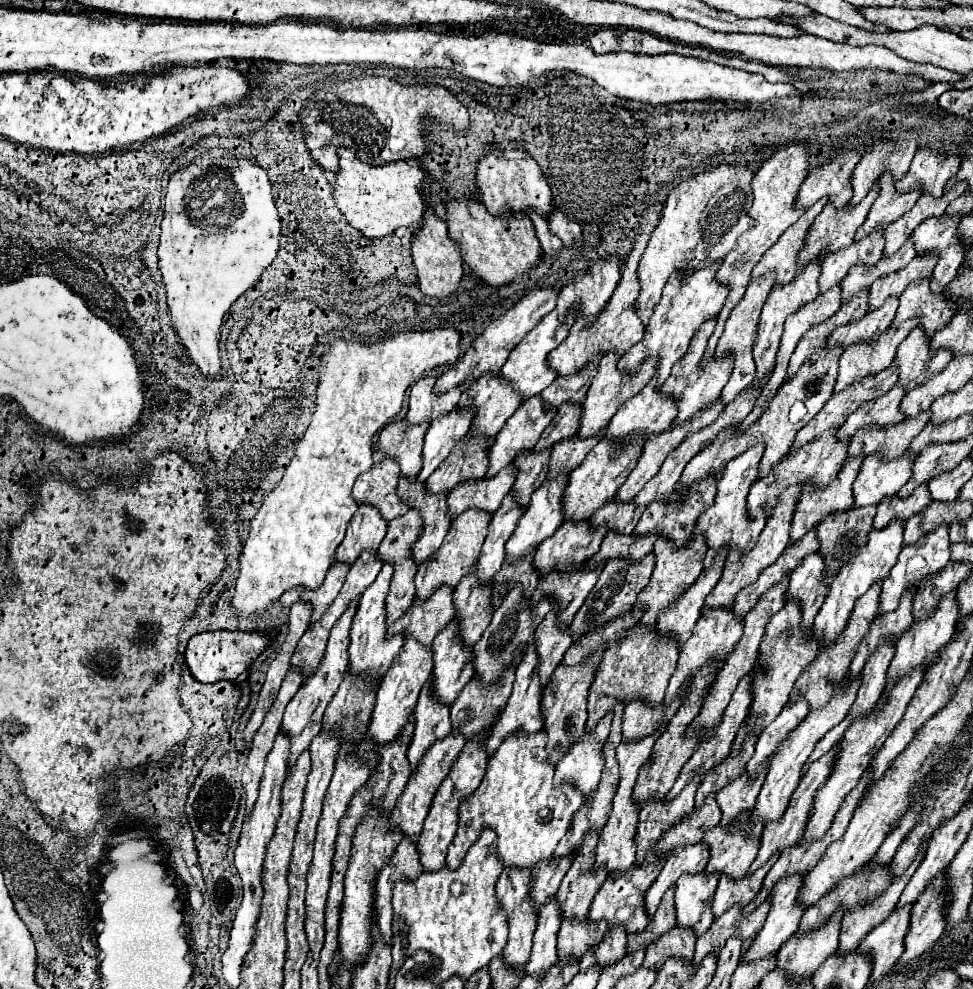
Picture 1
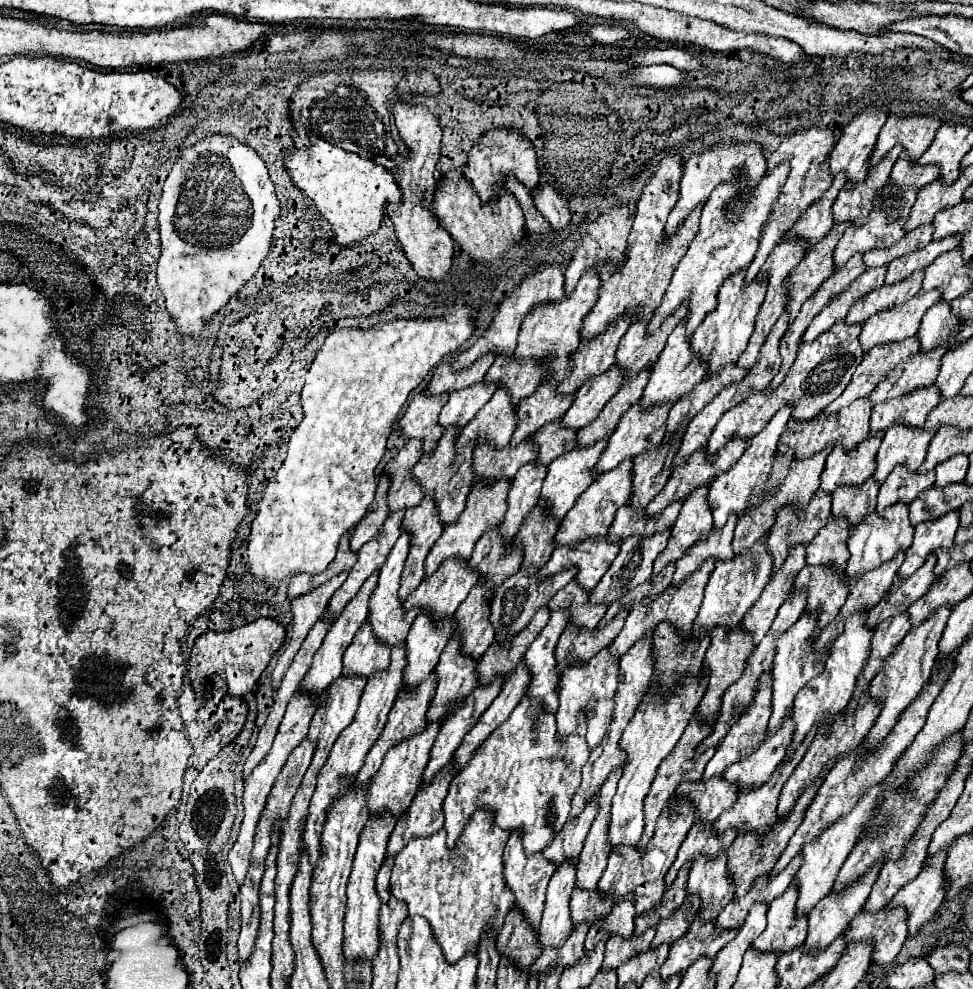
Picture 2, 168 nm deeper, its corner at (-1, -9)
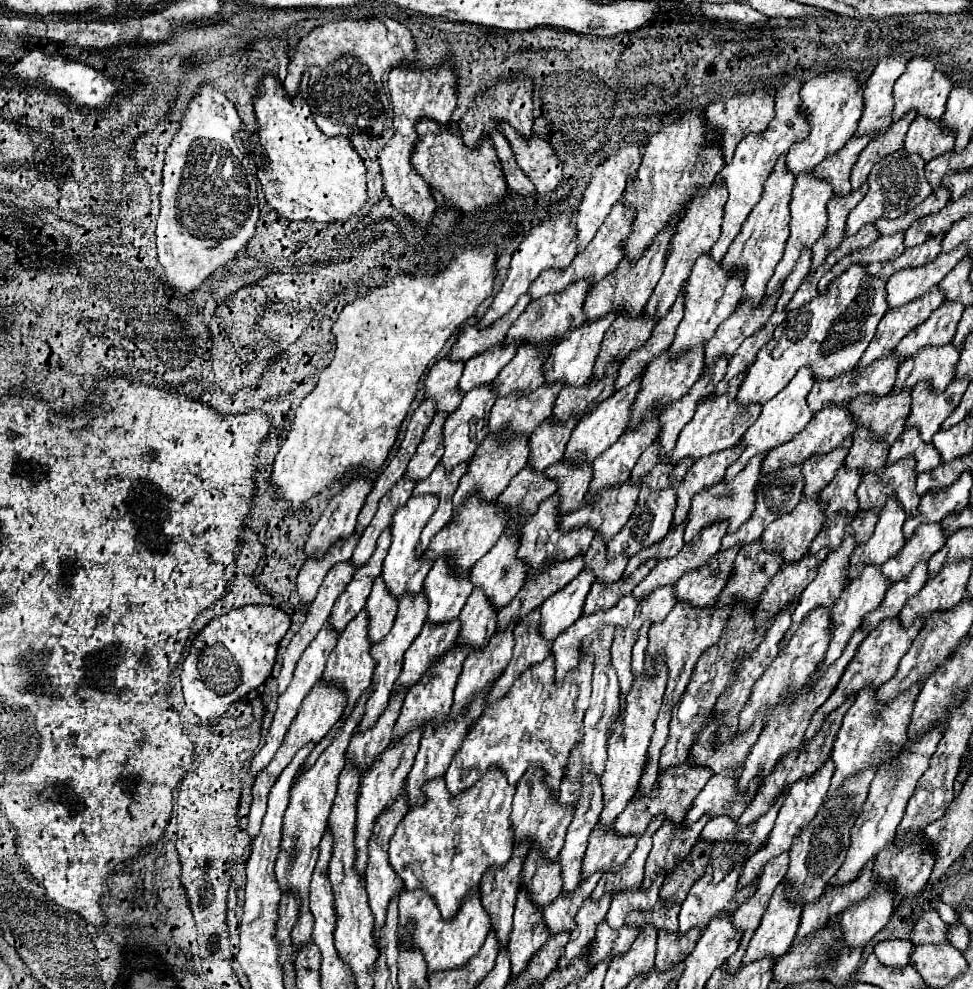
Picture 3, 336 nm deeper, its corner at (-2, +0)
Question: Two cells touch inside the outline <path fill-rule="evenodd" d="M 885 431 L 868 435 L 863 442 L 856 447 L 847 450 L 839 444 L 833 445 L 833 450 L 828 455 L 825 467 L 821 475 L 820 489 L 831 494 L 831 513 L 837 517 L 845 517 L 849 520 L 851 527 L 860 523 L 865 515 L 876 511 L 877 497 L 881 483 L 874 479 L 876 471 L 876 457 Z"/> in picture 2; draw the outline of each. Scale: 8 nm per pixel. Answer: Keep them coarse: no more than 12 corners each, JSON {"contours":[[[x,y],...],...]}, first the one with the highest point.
{"contours":[[[885,431],[850,450],[833,445],[820,489],[831,494],[844,483],[873,477]],[[870,477],[831,492],[831,513],[853,527],[876,511],[880,485]]]}

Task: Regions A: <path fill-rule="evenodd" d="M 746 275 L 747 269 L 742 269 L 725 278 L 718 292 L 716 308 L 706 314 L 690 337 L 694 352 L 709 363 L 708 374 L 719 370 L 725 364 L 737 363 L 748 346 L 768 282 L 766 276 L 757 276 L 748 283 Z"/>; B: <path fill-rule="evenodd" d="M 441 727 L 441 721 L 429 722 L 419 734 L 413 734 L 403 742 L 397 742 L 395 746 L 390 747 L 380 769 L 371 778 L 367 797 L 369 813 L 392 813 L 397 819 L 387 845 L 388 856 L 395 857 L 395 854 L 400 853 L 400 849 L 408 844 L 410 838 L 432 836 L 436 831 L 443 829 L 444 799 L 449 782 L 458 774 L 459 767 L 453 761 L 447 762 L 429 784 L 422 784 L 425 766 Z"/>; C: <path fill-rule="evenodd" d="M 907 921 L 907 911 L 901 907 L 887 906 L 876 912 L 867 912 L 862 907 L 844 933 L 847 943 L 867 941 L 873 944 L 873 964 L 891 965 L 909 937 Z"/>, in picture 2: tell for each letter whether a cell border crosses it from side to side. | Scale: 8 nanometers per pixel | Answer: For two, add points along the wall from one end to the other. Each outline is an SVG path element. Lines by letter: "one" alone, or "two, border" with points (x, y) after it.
A: one
B: two, border (422, 784), (415, 791), (409, 805), (400, 814), (398, 819)
C: one

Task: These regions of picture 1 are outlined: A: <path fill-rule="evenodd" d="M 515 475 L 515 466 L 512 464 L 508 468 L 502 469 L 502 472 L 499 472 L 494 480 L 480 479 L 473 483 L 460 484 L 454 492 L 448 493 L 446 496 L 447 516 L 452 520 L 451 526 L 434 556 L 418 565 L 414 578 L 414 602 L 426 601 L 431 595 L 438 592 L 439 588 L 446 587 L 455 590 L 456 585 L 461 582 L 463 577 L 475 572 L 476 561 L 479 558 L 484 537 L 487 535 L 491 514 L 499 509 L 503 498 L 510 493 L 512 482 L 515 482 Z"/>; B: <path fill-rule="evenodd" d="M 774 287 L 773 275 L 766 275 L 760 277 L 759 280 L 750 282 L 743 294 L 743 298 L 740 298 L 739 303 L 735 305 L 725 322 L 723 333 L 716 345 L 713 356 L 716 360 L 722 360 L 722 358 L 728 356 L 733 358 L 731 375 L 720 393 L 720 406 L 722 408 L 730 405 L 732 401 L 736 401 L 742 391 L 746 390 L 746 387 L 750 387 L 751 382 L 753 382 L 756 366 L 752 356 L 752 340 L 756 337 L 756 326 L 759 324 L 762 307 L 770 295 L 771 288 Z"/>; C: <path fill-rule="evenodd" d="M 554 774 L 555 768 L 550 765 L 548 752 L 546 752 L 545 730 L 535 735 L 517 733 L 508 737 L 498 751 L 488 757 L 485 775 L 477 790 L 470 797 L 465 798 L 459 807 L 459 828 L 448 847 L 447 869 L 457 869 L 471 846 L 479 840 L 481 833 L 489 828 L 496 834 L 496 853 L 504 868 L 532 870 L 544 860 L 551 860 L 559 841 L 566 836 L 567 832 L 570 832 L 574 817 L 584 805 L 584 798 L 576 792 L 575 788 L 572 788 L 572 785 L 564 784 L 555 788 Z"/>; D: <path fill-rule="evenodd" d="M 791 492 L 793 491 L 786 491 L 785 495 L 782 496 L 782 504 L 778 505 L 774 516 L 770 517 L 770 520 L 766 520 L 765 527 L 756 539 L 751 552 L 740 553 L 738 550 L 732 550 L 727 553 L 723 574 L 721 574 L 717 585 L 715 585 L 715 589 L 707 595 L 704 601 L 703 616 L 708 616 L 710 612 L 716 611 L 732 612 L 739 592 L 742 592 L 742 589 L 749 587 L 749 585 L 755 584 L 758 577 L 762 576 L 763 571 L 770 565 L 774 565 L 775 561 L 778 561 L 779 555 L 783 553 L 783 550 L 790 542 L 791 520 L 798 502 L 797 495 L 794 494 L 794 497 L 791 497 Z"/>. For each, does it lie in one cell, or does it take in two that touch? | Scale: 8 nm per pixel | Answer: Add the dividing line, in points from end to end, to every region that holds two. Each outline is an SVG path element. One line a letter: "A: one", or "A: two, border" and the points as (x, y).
A: two, border (490, 514), (479, 509), (467, 509), (452, 520)
B: one
C: one
D: one

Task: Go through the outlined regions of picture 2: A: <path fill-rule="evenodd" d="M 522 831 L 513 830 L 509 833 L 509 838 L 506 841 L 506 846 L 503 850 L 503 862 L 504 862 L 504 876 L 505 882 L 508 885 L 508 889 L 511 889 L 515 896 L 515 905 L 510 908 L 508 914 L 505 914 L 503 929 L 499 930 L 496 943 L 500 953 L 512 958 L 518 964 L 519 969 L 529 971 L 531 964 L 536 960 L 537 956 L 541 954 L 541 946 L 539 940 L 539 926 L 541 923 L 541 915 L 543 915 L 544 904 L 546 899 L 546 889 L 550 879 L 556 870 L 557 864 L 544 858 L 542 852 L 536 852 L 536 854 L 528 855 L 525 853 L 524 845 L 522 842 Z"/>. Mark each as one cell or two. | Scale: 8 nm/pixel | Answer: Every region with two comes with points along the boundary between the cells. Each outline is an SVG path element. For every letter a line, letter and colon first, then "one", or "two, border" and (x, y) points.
A: two, border (516, 904), (527, 921), (538, 929)

